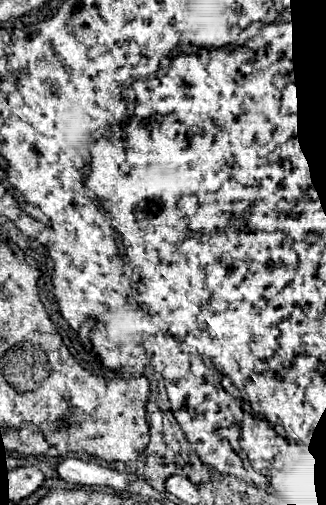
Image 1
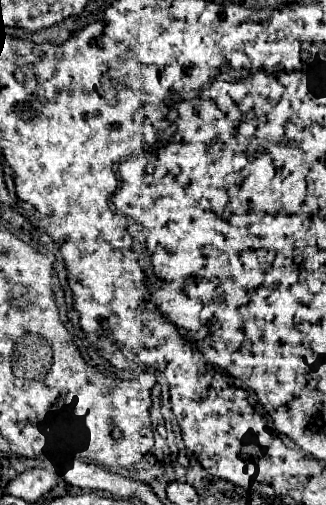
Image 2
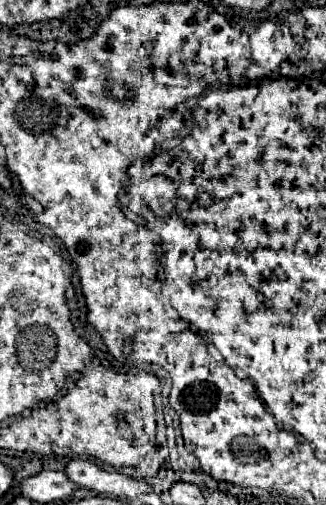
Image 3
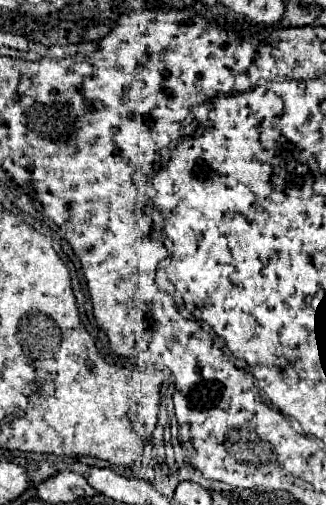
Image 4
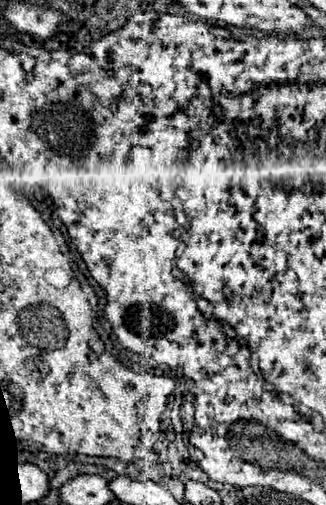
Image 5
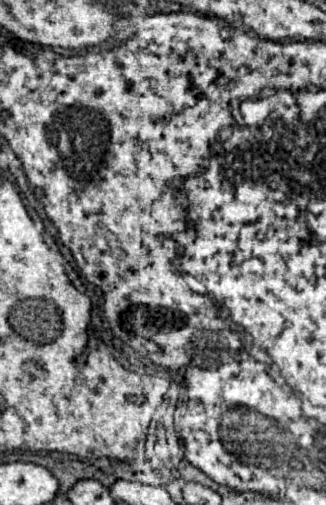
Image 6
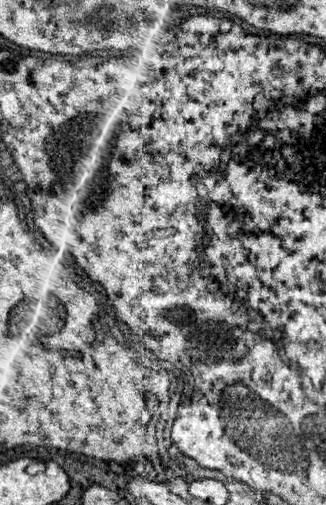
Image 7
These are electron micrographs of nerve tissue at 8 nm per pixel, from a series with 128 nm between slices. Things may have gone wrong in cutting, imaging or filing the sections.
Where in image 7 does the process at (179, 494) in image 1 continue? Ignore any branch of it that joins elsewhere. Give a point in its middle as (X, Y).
(209, 491)

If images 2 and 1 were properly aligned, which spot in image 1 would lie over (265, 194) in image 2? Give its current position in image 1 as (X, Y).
(243, 172)

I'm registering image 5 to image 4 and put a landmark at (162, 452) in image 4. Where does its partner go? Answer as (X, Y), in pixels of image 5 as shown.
(168, 452)

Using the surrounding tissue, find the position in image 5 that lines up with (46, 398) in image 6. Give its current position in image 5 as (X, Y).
(52, 398)

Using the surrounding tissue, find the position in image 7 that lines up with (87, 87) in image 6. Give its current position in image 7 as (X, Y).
(85, 91)

